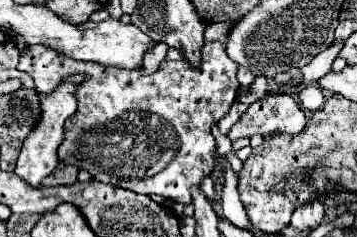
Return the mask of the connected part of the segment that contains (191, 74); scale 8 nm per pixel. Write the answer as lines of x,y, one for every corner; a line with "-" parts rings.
207,42
203,46
201,68
197,70
189,68
185,60
163,60
161,68
151,76
143,76
141,70
117,70
93,62
77,62
47,46
29,46
17,64
17,70
27,72
35,80
39,94
49,94
49,90
53,90
73,72
87,74
87,80
77,88
75,94
79,102
77,112
65,122
65,138
57,150
61,164
71,164
79,170
87,170
95,180
101,180
103,184
113,184
139,194
159,194
181,204
191,202
189,190
193,186
201,188
201,180
215,168
211,126
229,112
237,96
237,68
239,66
225,54
223,42

